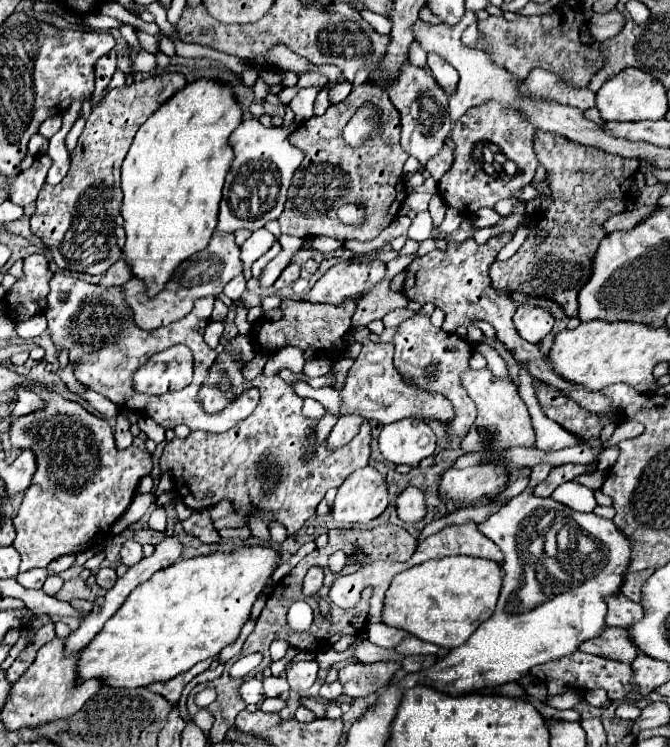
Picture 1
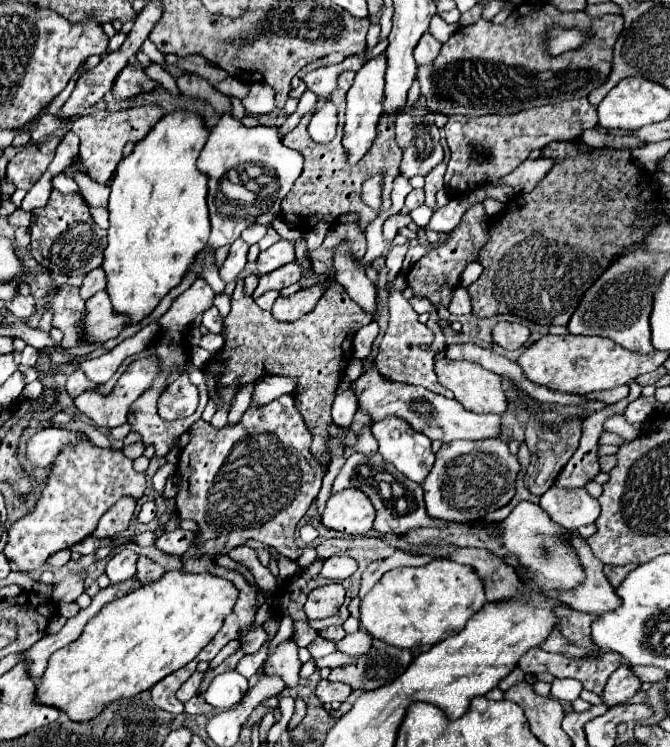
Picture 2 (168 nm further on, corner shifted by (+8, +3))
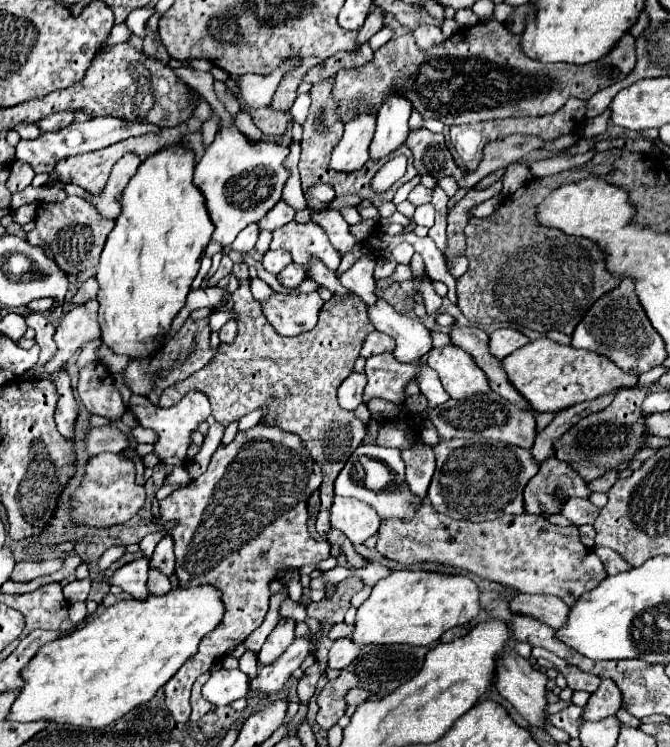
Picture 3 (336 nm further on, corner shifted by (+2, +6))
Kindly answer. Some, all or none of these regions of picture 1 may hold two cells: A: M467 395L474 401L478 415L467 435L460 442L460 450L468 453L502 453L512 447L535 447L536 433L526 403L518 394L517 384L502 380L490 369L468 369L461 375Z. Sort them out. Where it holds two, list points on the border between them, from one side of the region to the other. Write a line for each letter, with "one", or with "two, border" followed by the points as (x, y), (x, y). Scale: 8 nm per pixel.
A: one

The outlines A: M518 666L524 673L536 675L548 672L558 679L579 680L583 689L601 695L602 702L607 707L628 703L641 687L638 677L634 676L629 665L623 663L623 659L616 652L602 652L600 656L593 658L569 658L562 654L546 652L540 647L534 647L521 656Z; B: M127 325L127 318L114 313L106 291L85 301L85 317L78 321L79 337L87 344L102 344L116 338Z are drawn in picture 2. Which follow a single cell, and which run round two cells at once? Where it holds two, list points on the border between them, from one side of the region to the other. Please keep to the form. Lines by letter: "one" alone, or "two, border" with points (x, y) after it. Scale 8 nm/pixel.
A: two, border (622, 662), (608, 677), (601, 695)
B: one

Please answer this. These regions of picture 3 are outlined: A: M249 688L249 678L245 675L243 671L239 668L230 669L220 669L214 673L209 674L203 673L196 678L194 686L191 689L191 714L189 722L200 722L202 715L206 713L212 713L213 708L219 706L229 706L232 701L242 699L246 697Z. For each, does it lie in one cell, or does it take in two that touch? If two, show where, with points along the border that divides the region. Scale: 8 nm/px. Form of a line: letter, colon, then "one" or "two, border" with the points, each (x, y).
A: two, border (210, 674), (201, 687), (200, 694), (214, 707)

